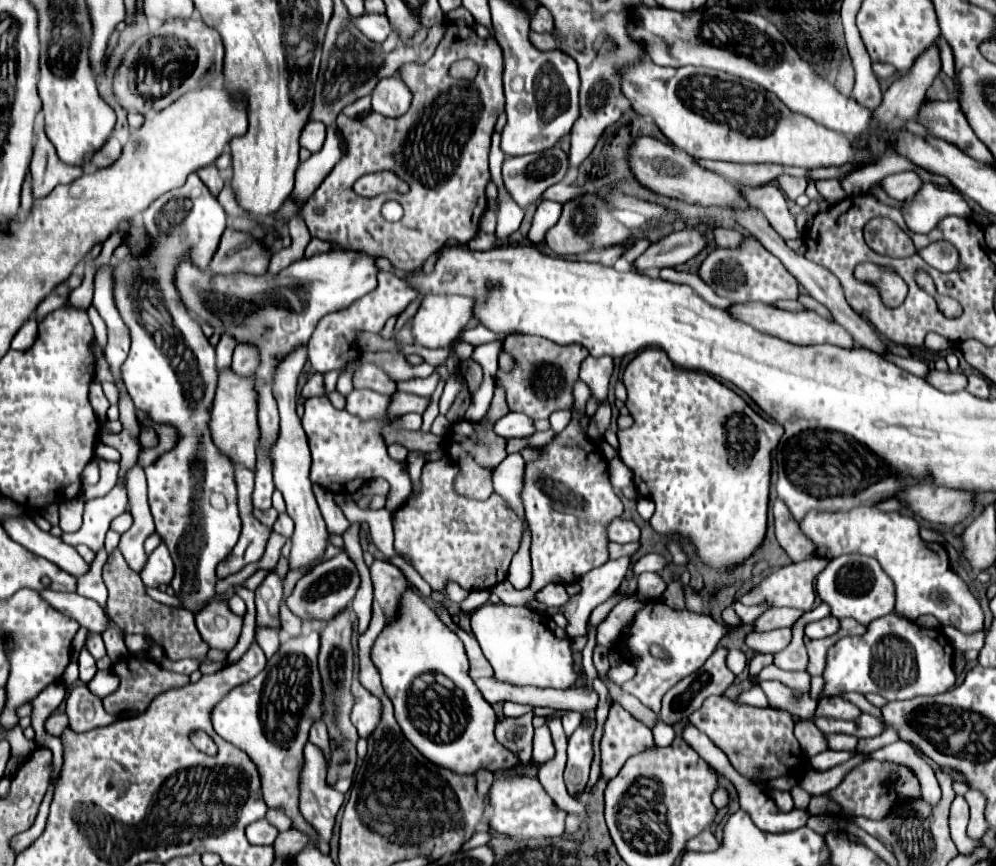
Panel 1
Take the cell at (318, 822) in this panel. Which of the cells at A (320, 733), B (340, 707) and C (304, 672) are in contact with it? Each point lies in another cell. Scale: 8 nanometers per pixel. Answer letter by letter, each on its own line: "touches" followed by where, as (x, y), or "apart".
A: touches (320, 750)
B: touches (326, 777)
C: touches (296, 796)

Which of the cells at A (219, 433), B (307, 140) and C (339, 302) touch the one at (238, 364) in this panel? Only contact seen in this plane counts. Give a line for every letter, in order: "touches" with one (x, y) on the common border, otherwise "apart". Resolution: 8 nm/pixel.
A: touches (238, 375)
B: apart
C: touches (256, 355)

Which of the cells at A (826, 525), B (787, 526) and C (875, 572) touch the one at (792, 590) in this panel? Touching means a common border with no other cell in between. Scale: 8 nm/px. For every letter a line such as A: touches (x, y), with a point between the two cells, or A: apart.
A: touches (819, 558)
B: touches (801, 560)
C: touches (816, 577)

